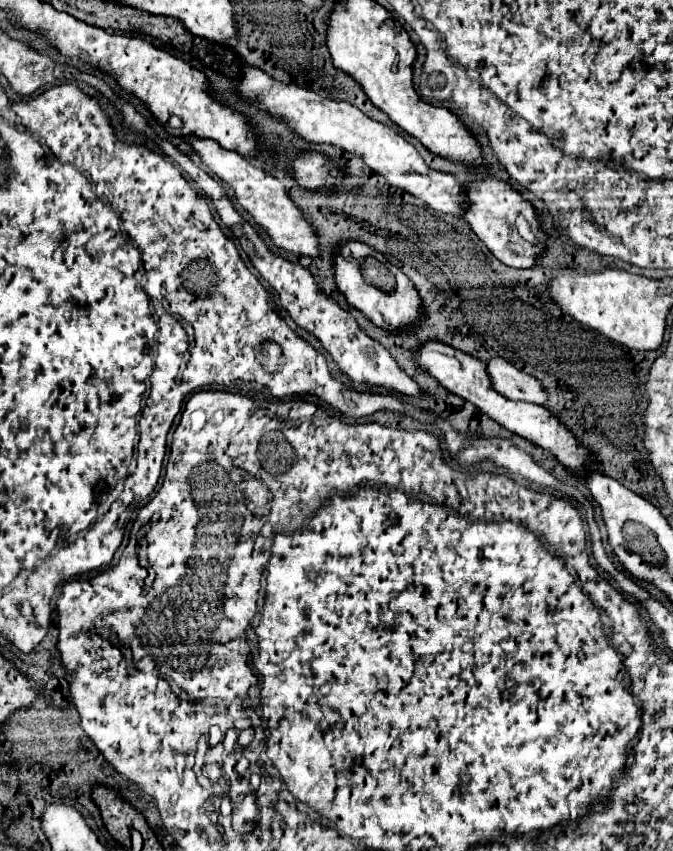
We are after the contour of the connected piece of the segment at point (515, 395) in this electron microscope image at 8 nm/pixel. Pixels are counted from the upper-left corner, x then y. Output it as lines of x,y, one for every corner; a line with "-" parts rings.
492,358
488,360
486,370
492,380
492,388
498,394
510,400
522,400
522,402
534,402
534,404
546,402
546,392
542,390
540,382
534,376
528,376
526,372
518,370
508,360

